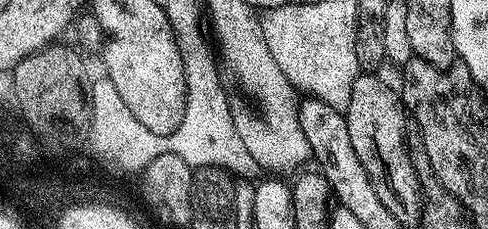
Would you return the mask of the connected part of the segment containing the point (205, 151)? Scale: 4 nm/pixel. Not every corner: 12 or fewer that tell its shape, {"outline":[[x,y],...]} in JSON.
{"outline":[[205,23],[173,34],[186,104],[166,148],[196,170],[254,182]]}

